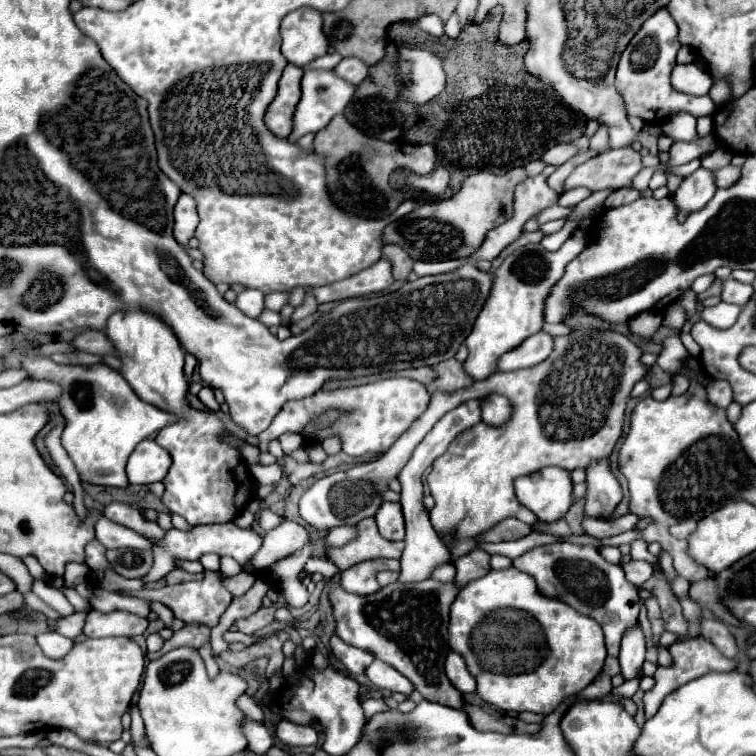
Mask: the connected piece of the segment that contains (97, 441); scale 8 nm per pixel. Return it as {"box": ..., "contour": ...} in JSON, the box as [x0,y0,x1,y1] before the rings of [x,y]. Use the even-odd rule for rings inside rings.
{"box":[21,358,173,488],"contour":[[[25,358],[21,360],[23,368],[27,370],[29,376],[33,376],[35,380],[49,380],[61,386],[61,398],[57,400],[61,414],[67,420],[67,426],[63,430],[61,436],[61,444],[67,450],[69,458],[73,460],[79,478],[82,482],[91,483],[101,486],[113,486],[118,488],[125,488],[129,485],[126,474],[127,460],[129,454],[135,450],[135,446],[145,440],[151,438],[153,434],[157,434],[163,426],[173,422],[173,416],[169,416],[167,412],[145,404],[137,398],[137,394],[129,388],[129,384],[125,382],[125,378],[115,372],[111,366],[107,364],[93,364],[93,366],[63,366],[63,364],[55,364],[49,358]],[[117,442],[133,442],[133,448],[125,448],[125,446],[117,446]]]}

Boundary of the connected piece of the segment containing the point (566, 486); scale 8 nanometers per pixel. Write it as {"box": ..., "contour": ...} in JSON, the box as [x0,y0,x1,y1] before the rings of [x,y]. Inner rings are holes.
{"box":[515,468,573,522],"contour":[[[543,468],[515,482],[517,500],[543,522],[563,518],[573,504],[573,482],[563,468]]]}

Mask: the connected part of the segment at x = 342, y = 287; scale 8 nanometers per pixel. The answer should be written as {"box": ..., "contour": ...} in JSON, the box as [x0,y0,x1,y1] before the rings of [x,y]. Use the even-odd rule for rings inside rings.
{"box":[313,260,393,304],"contour":[[[379,260],[373,266],[361,270],[355,276],[349,276],[341,282],[333,282],[321,288],[313,288],[315,298],[319,304],[325,302],[339,302],[347,298],[357,298],[357,296],[369,296],[369,294],[379,294],[385,292],[393,284],[391,276],[391,264],[387,260]]]}

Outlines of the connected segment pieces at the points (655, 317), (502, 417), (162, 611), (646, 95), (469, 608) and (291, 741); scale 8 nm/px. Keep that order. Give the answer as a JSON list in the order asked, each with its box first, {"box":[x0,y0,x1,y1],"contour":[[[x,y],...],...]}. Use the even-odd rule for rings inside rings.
[{"box":[629,312,663,338],"contour":[[[641,312],[635,318],[631,318],[629,326],[631,326],[633,334],[649,338],[661,326],[661,320],[663,320],[663,316],[659,312]]]},{"box":[481,394,511,426],"contour":[[[489,394],[481,400],[481,418],[485,424],[501,426],[503,422],[507,422],[509,414],[511,414],[511,404],[507,398],[501,398],[497,394]]]},{"box":[151,601,174,627],"contour":[[[151,601],[151,611],[157,613],[159,619],[163,620],[165,627],[172,627],[174,614],[168,607],[161,604],[160,602]]]},{"box":[615,8,715,124],"contour":[[[661,8],[641,26],[637,36],[629,42],[627,50],[621,54],[621,60],[617,66],[615,86],[625,98],[629,116],[639,116],[649,124],[663,124],[671,114],[677,114],[677,112],[687,112],[695,118],[713,116],[715,104],[709,96],[697,98],[697,96],[689,96],[673,90],[669,82],[669,74],[675,66],[675,56],[679,48],[681,44],[677,40],[677,24],[671,20],[667,8]]]},{"box":[449,568,607,716],"contour":[[[517,568],[491,570],[461,588],[449,612],[449,648],[463,656],[471,676],[477,680],[477,694],[485,702],[507,712],[527,710],[543,716],[551,714],[565,698],[589,686],[601,672],[607,656],[601,626],[593,618],[575,612],[557,598],[541,596],[533,576],[517,572]]]},{"box":[275,720,317,746],"contour":[[[281,720],[277,724],[275,734],[285,746],[313,746],[313,744],[317,744],[317,732],[313,732],[311,726],[297,726],[287,720]]]}]

